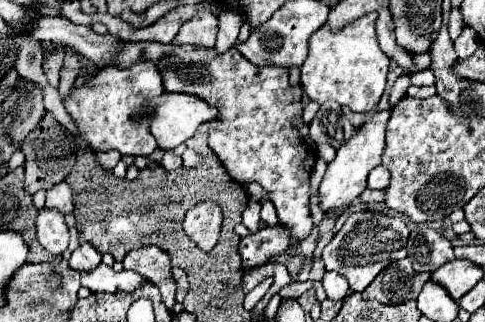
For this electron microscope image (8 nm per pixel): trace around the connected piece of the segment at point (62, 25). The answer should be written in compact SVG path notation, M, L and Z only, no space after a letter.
M38 16L32 20L32 26L28 26L26 30L32 32L36 40L52 42L62 48L74 50L74 52L86 56L88 60L92 60L100 68L102 66L130 68L134 62L152 60L164 76L166 92L188 92L188 94L204 98L212 106L218 106L220 108L220 116L218 116L220 128L210 130L208 146L214 150L214 154L220 158L220 162L224 164L224 168L236 182L248 184L248 182L256 180L258 184L262 184L268 190L270 200L276 206L282 228L286 228L290 232L292 246L288 252L286 268L288 268L292 282L296 282L298 272L302 270L302 256L296 248L312 230L312 218L310 218L310 210L308 210L308 194L310 194L308 180L310 180L310 170L316 160L316 144L310 140L308 126L302 122L302 104L300 104L302 90L300 90L300 86L290 86L286 68L256 66L250 60L246 60L236 48L230 48L226 54L218 56L214 50L208 50L202 46L174 46L174 44L162 44L162 42L124 42L110 34L100 36L88 26L72 24L72 22L68 22L64 18L56 18L56 16Z

